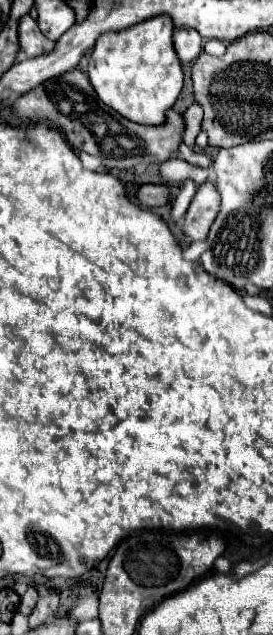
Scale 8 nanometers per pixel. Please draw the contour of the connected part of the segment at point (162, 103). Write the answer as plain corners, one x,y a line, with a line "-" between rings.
149,18
149,22
141,22
129,30
103,34
89,58
87,76
97,96
123,118
137,124
159,126
167,120
165,114
173,108
183,88
181,64
193,62
201,54
201,44
203,40
197,30
177,30
177,34
173,34
169,18

